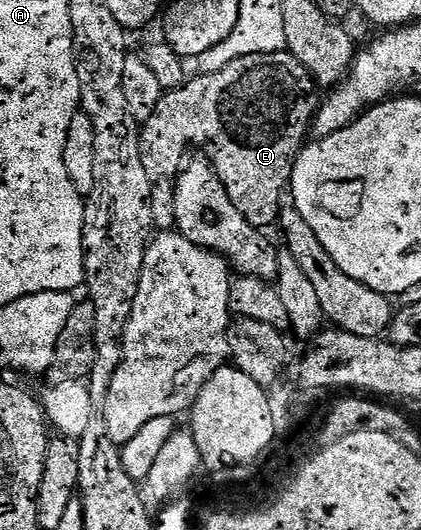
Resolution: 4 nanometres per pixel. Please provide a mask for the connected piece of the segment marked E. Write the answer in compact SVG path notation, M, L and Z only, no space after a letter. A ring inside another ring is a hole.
M277 51L276 53L252 53L248 57L240 57L236 61L232 61L232 65L224 65L224 69L220 69L216 73L208 73L207 75L203 75L201 73L195 74L194 76L187 78L186 82L182 84L182 86L178 87L175 91L167 91L163 94L162 99L156 105L156 109L152 113L152 117L148 117L141 124L140 130L138 132L138 140L140 141L140 161L144 161L144 173L148 173L148 181L152 187L152 197L150 200L152 201L152 215L155 221L155 226L160 229L168 229L171 228L174 224L175 217L175 182L178 179L178 173L180 168L183 166L184 158L182 159L182 154L186 151L186 139L190 143L195 143L198 147L206 147L206 152L204 152L205 158L208 160L211 167L214 168L214 172L216 173L216 177L220 177L220 185L224 185L224 189L228 193L228 197L232 200L232 205L236 205L236 209L240 209L240 217L244 217L244 221L248 221L252 226L257 227L259 229L267 229L266 227L270 227L279 222L280 219L280 208L283 206L282 203L282 195L284 199L284 192L290 186L290 178L292 177L292 173L294 172L294 163L298 160L298 152L302 150L304 144L307 142L308 136L312 131L312 124L314 122L314 112L316 110L316 98L314 99L314 91L316 92L316 84L314 79L308 73L308 69L304 69L304 65L300 65L300 61L296 61L296 57L292 57L289 51Z

